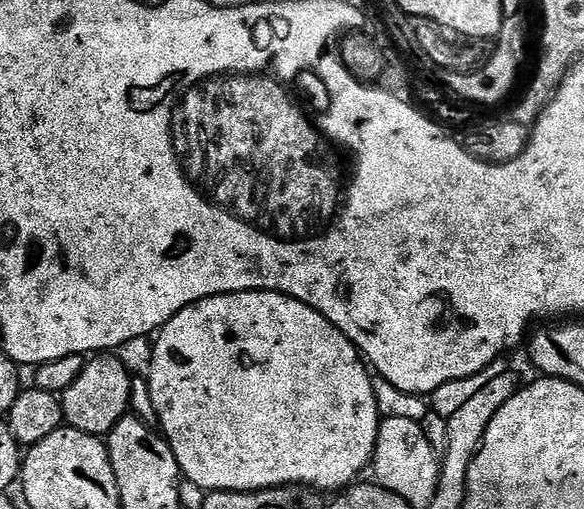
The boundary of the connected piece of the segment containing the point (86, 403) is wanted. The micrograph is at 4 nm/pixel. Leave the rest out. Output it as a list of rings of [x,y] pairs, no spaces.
[[[98,354],[87,359],[86,368],[60,393],[64,420],[69,427],[86,432],[89,436],[109,437],[110,432],[132,408],[132,372],[124,366],[117,355]]]

